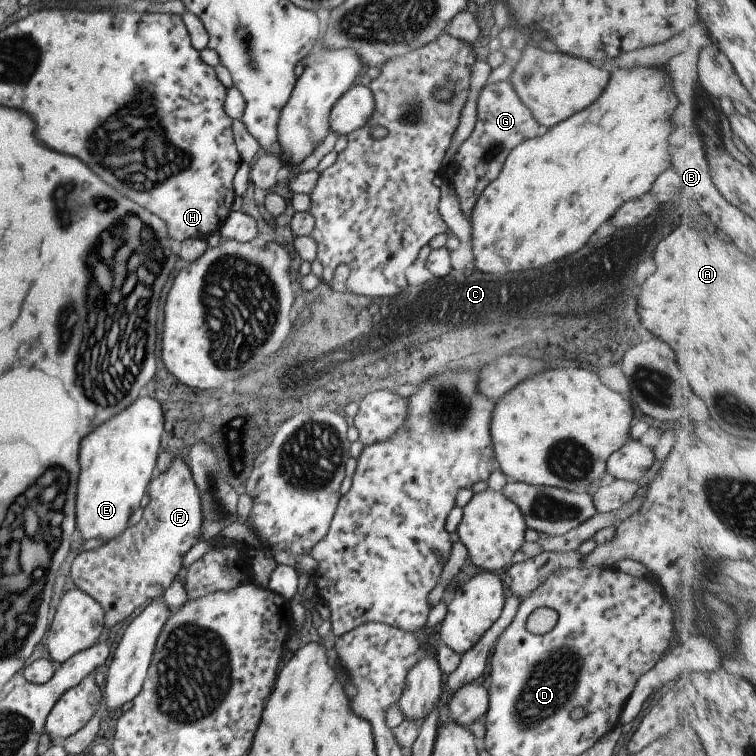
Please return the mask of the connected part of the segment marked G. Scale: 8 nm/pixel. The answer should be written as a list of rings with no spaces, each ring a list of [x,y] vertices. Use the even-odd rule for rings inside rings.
[[[510,80],[486,84],[484,88],[481,88],[477,99],[477,118],[474,129],[469,138],[460,145],[453,162],[443,166],[441,173],[445,181],[454,186],[468,224],[471,224],[472,212],[484,188],[498,178],[498,173],[502,170],[504,160],[510,152],[521,142],[542,134],[544,130],[546,128],[542,128],[534,120],[530,109],[522,104]]]

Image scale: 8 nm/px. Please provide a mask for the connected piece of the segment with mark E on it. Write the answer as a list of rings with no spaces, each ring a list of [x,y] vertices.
[[[150,396],[138,398],[130,408],[126,408],[126,412],[120,412],[118,416],[114,416],[112,420],[82,438],[79,444],[80,482],[76,498],[76,524],[86,541],[92,538],[108,542],[119,537],[128,528],[128,520],[132,513],[140,508],[140,502],[154,476],[156,460],[165,438],[162,408],[160,403]]]

